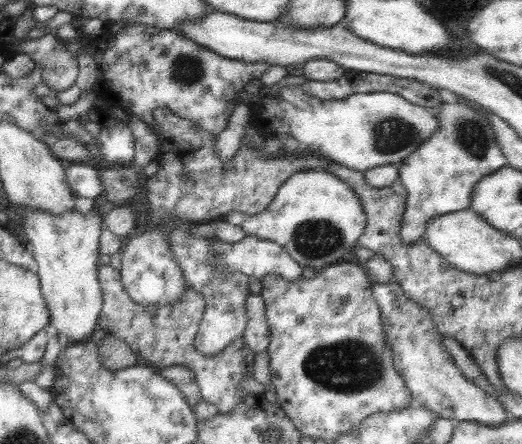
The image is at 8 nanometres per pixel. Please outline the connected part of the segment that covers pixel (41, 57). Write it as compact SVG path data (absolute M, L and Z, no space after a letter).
M52 32L16 46L41 68L42 82L48 88L61 91L75 83L80 72L79 62Z

